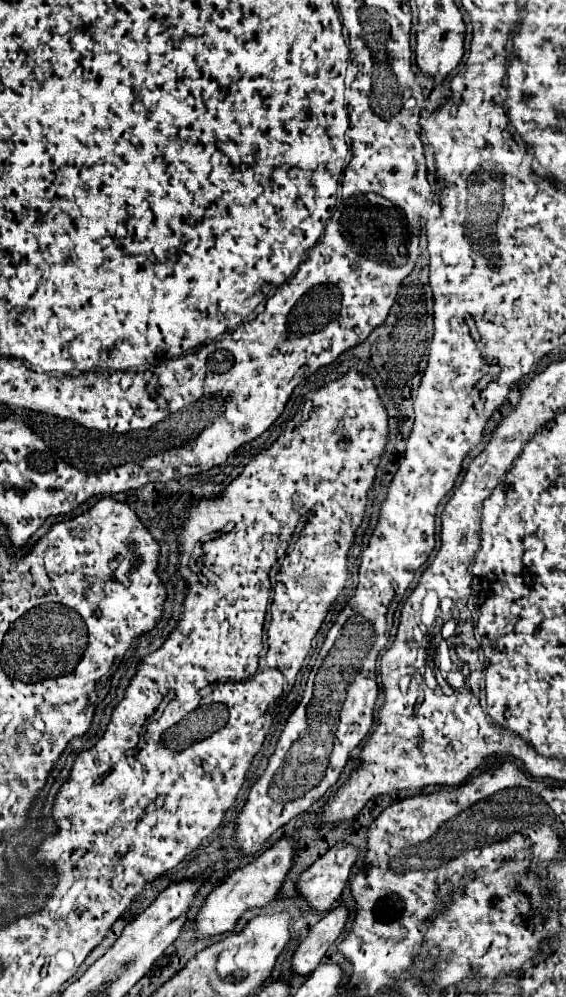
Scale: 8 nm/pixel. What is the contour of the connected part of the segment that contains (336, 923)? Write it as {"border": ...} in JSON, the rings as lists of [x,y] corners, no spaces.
{"border":[[[335,907],[331,909],[315,927],[311,927],[309,935],[299,943],[291,959],[291,971],[295,975],[307,977],[319,963],[325,951],[337,941],[347,923],[347,909]]]}

